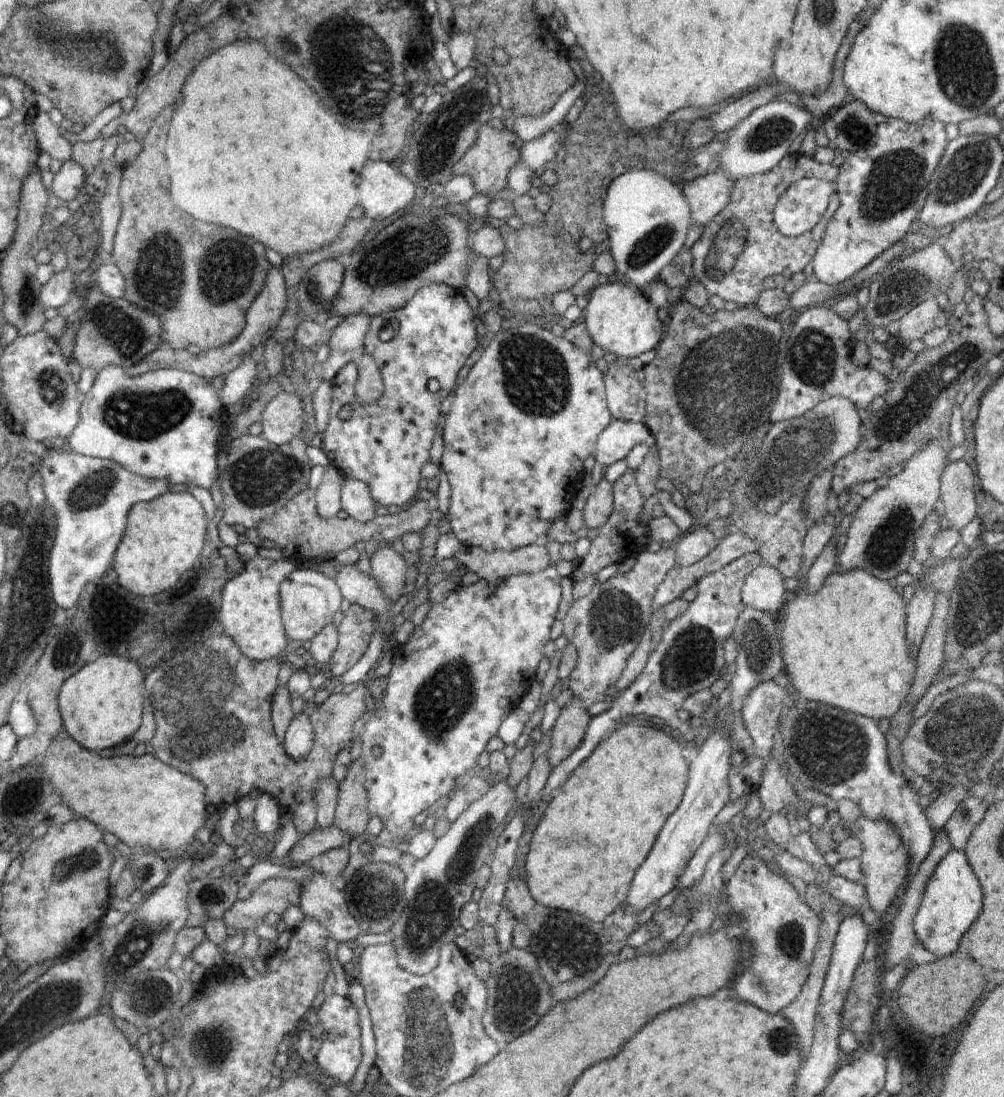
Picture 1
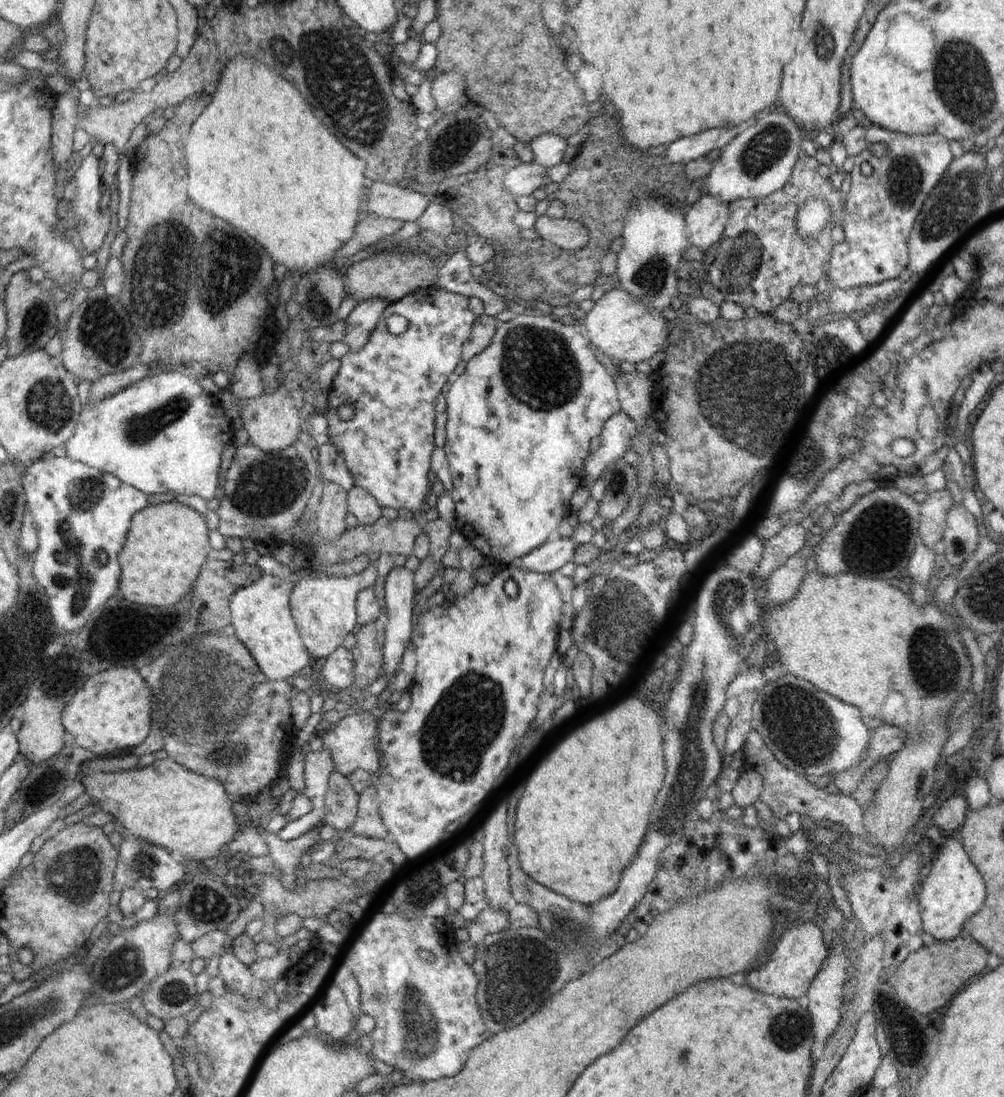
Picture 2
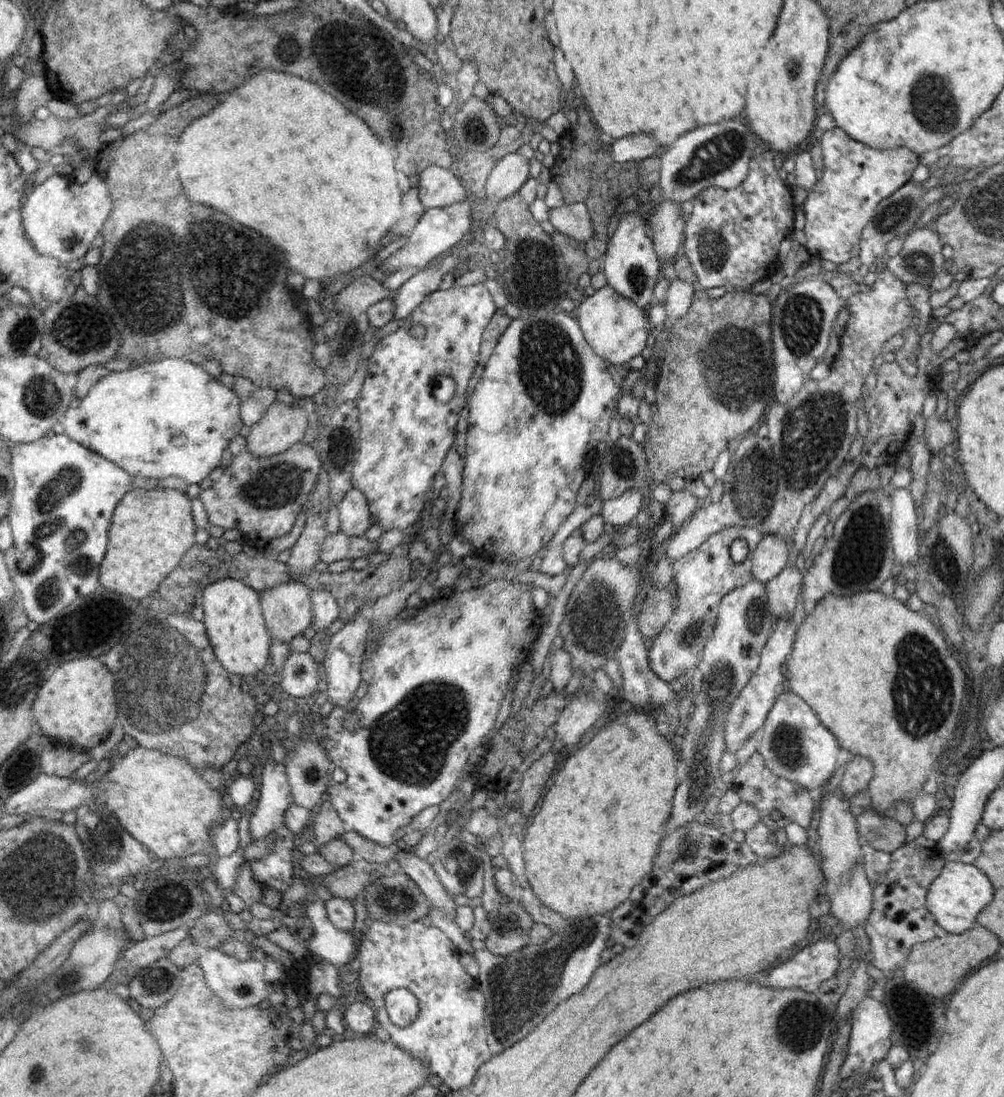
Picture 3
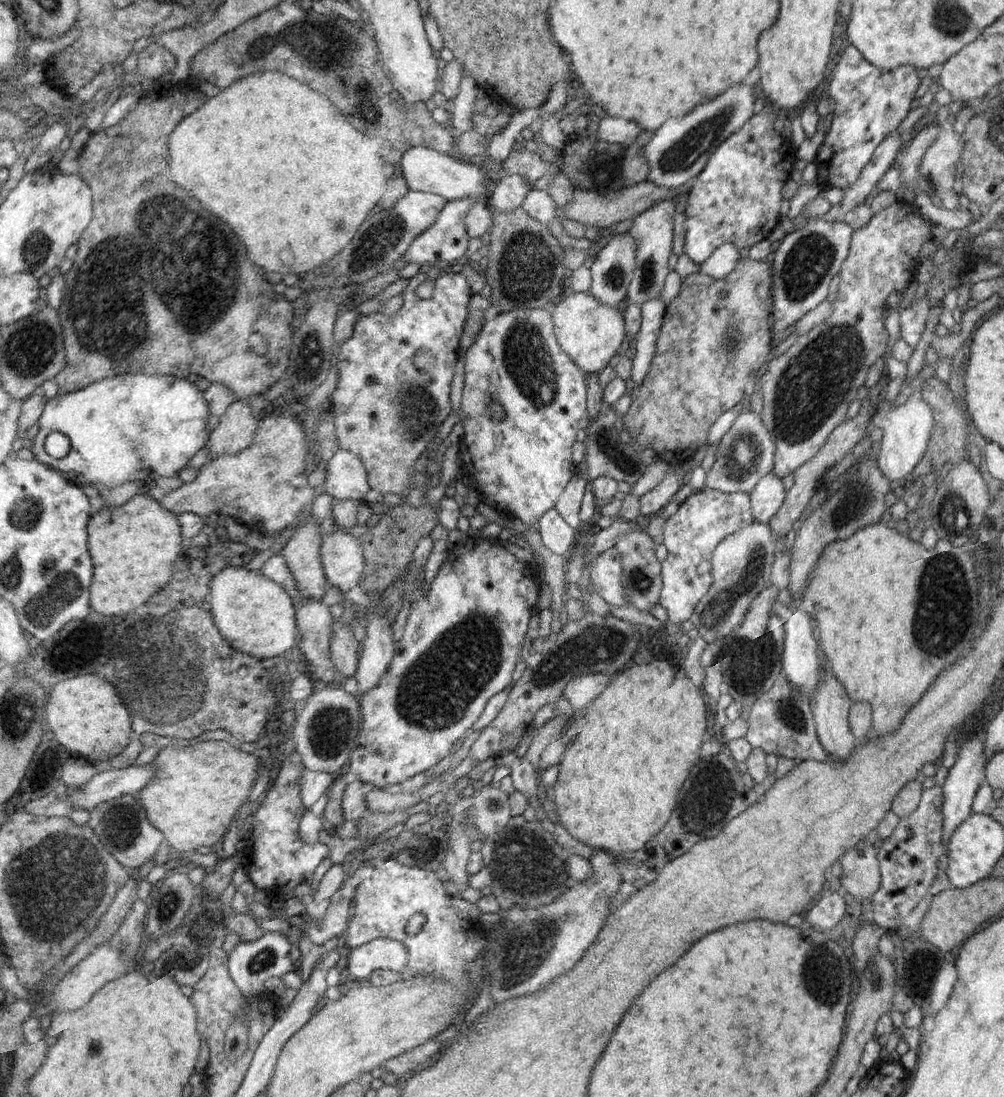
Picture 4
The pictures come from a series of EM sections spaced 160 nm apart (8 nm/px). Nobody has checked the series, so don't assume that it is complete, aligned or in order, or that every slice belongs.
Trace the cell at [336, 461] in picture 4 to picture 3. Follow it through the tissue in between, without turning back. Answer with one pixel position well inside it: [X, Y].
[354, 515]

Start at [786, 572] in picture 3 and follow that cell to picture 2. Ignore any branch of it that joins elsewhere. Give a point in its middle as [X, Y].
[778, 551]

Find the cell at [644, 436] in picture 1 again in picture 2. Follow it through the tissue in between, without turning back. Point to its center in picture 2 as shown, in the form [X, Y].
[614, 445]

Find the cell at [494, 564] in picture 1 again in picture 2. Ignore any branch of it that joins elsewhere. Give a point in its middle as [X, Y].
[559, 552]

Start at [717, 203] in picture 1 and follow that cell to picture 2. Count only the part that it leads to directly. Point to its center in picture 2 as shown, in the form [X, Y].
[707, 219]

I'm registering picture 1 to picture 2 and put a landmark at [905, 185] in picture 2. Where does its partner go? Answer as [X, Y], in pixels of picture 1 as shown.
[897, 172]

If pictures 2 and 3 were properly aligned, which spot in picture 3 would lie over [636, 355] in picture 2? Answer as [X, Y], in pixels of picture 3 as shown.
[635, 344]

